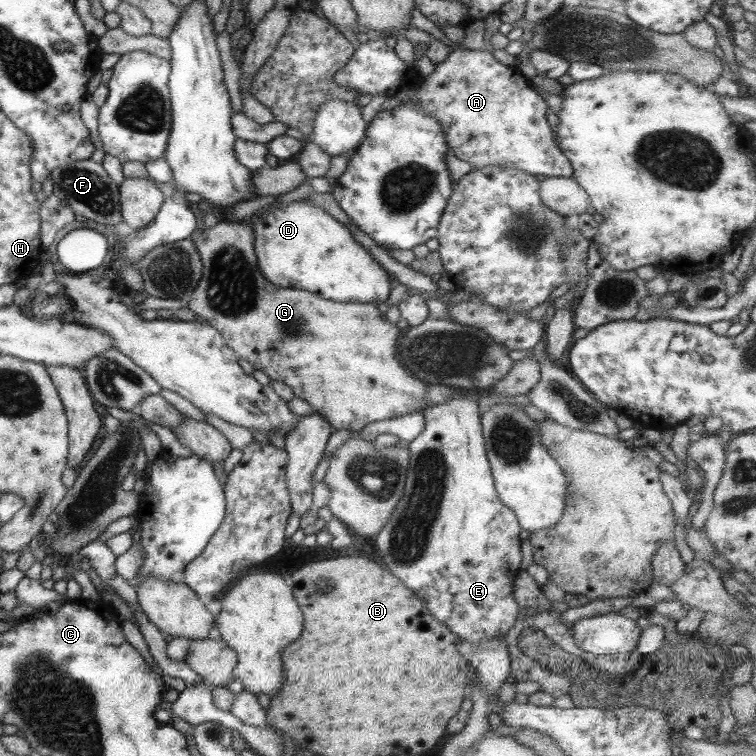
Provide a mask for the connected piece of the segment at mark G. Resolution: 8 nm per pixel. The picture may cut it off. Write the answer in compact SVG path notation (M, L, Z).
M224 219L219 221L210 230L196 230L192 234L191 239L196 245L198 254L200 255L203 264L203 274L196 290L188 300L188 308L195 312L197 316L202 316L204 320L208 320L208 324L213 326L225 340L226 345L230 347L239 358L244 358L246 362L250 362L255 370L260 370L268 375L270 380L281 380L288 384L294 392L296 398L302 398L309 402L319 414L322 414L328 423L334 429L348 429L348 430L362 430L367 424L371 422L378 422L379 420L388 420L389 418L396 418L406 414L420 413L422 407L420 402L426 396L426 390L430 384L413 376L398 360L396 356L396 342L400 336L400 329L396 323L390 323L380 311L378 306L374 303L354 303L354 302L334 302L334 300L326 300L320 296L312 294L312 292L290 289L278 288L274 284L267 282L264 278L260 268L258 268L258 260L255 254L254 238L252 228L246 220L236 221L233 219Z

